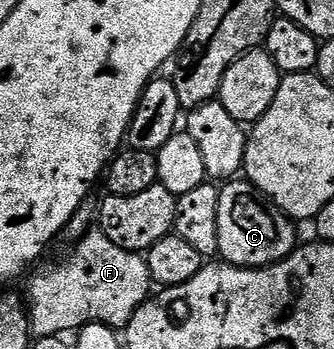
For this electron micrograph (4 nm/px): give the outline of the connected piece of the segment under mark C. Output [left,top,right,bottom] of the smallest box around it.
[217,178,295,268]

